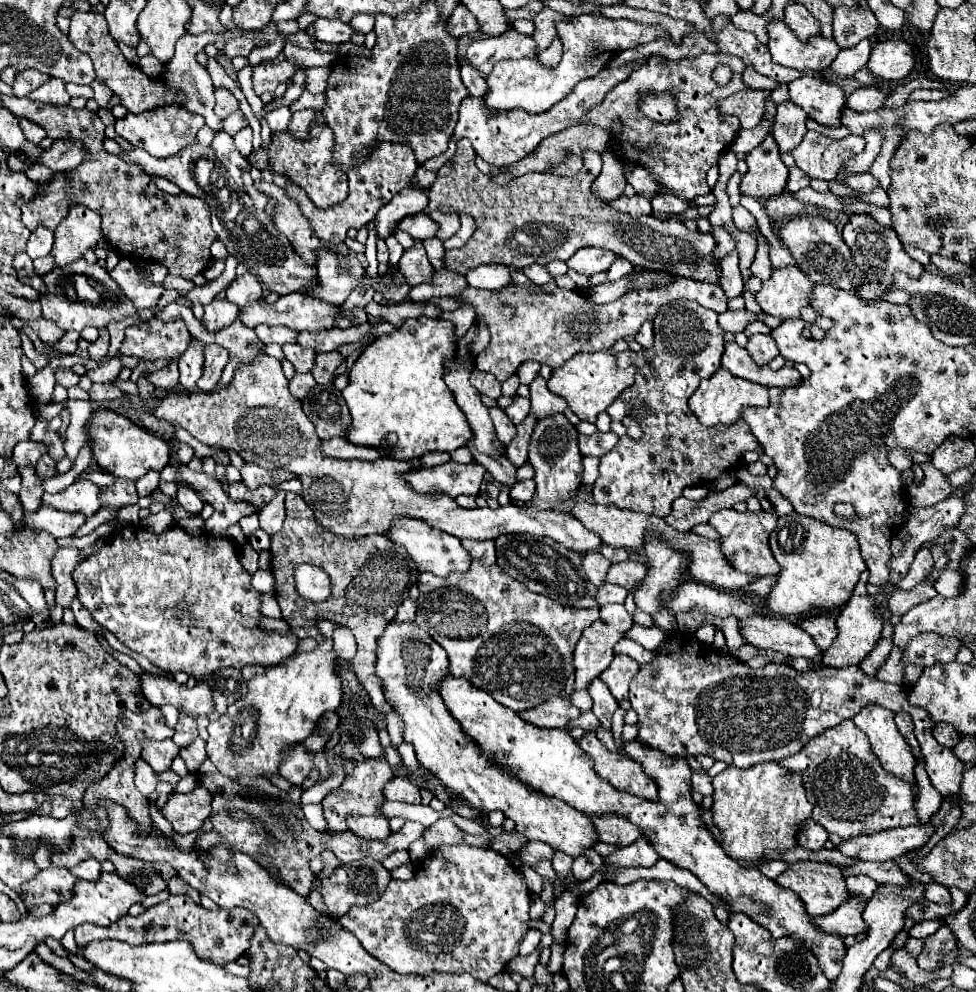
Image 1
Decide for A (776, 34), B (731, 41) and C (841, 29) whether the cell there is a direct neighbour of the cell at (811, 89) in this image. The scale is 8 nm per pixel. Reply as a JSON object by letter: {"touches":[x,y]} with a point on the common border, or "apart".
{"A":{"touches":[814,70]},"B":{"touches":[795,78]},"C":"apart"}

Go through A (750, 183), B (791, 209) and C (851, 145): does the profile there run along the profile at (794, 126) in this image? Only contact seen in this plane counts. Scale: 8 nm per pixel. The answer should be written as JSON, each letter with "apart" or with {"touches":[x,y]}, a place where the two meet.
{"A":{"touches":[776,143]},"B":"apart","C":{"touches":[799,142]}}

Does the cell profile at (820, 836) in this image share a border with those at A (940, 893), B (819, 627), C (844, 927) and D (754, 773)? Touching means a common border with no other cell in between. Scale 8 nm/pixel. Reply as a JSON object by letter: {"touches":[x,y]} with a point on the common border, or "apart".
{"A":"apart","B":"apart","C":"apart","D":{"touches":[799,831]}}

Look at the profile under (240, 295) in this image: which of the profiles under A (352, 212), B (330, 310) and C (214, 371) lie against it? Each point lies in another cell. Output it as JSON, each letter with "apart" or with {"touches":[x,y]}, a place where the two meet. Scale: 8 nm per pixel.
{"A":"apart","B":{"touches":[250,303]},"C":"apart"}

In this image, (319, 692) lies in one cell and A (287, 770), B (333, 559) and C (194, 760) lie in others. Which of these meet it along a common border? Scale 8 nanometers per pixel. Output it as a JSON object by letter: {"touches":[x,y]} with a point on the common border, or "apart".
{"A":{"touches":[284,757]},"B":{"touches":[321,633]},"C":{"touches":[205,749]}}

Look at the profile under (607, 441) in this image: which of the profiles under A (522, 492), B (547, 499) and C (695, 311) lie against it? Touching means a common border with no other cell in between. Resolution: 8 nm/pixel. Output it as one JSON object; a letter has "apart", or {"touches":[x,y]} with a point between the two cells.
{"A":"apart","B":{"touches":[578,447]},"C":{"touches":[611,450]}}

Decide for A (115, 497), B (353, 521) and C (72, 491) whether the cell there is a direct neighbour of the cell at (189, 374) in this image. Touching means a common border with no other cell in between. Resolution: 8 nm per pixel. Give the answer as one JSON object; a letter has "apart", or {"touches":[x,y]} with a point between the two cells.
{"A":"apart","B":{"touches":[190,392]},"C":"apart"}

